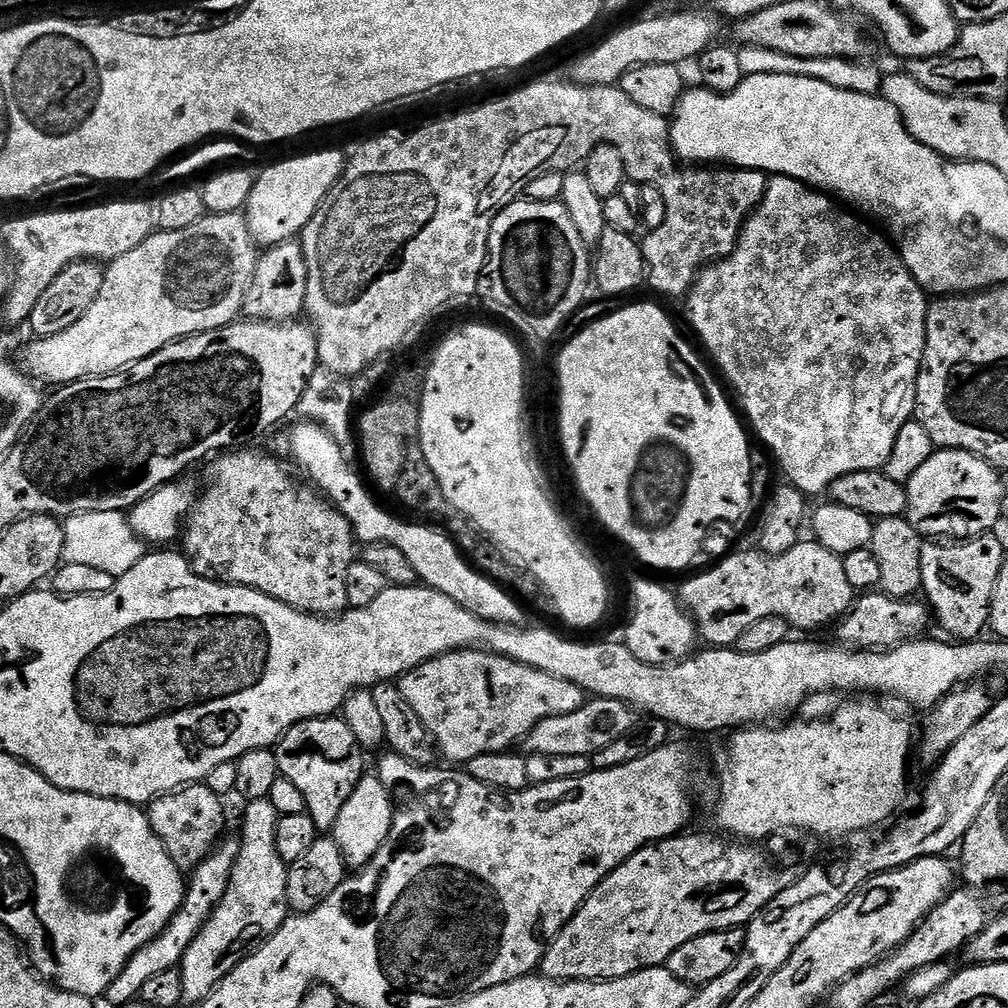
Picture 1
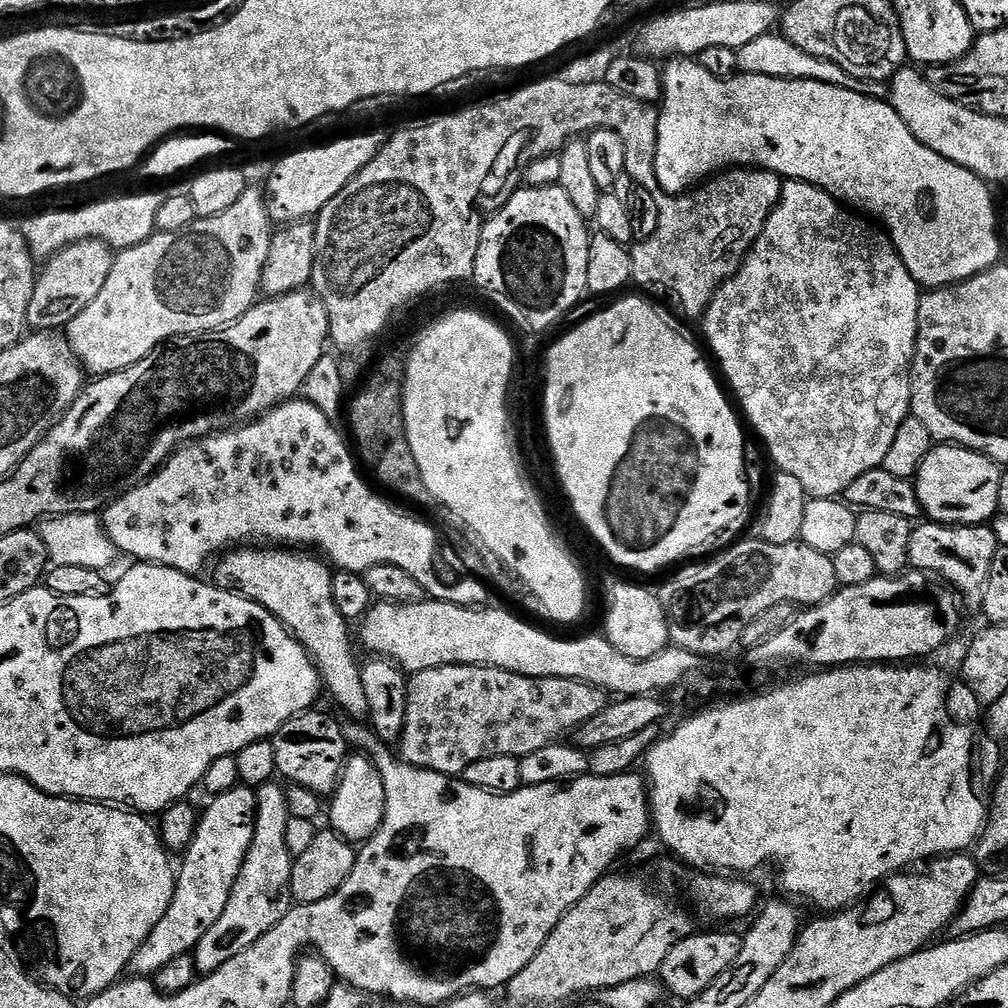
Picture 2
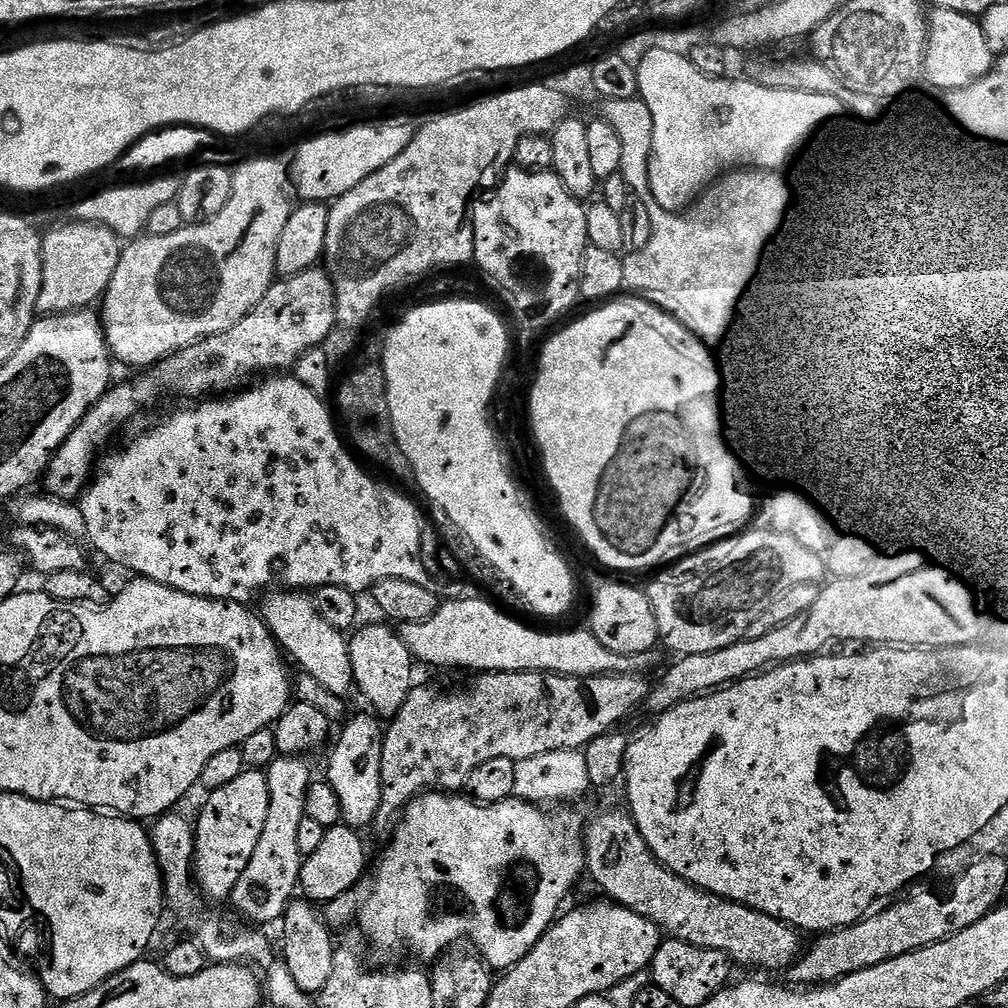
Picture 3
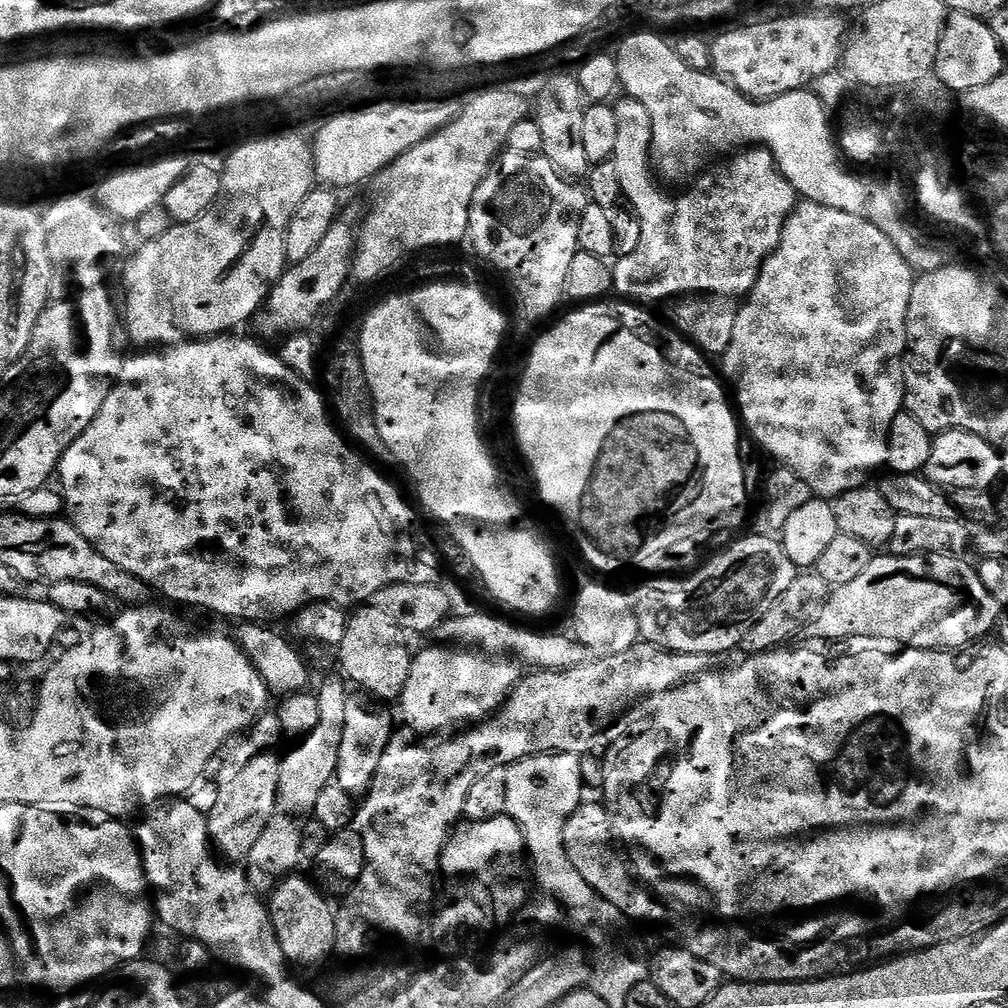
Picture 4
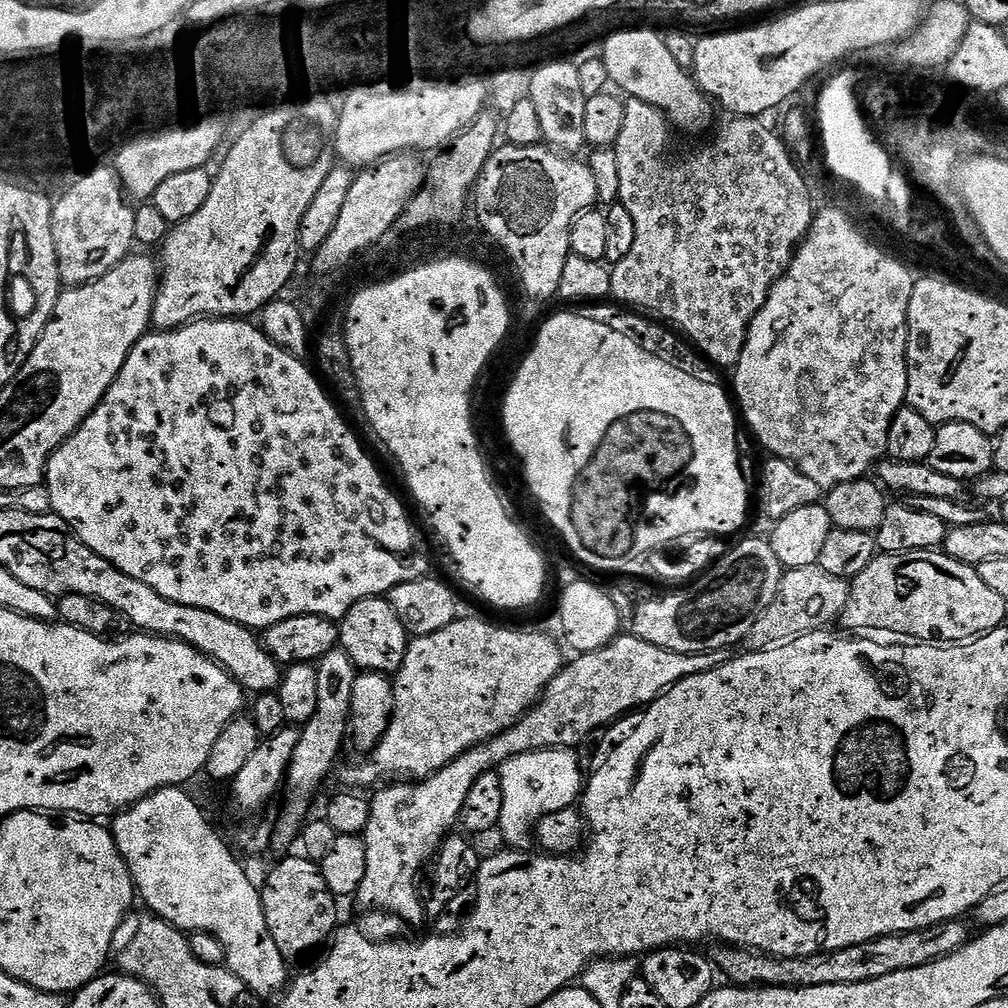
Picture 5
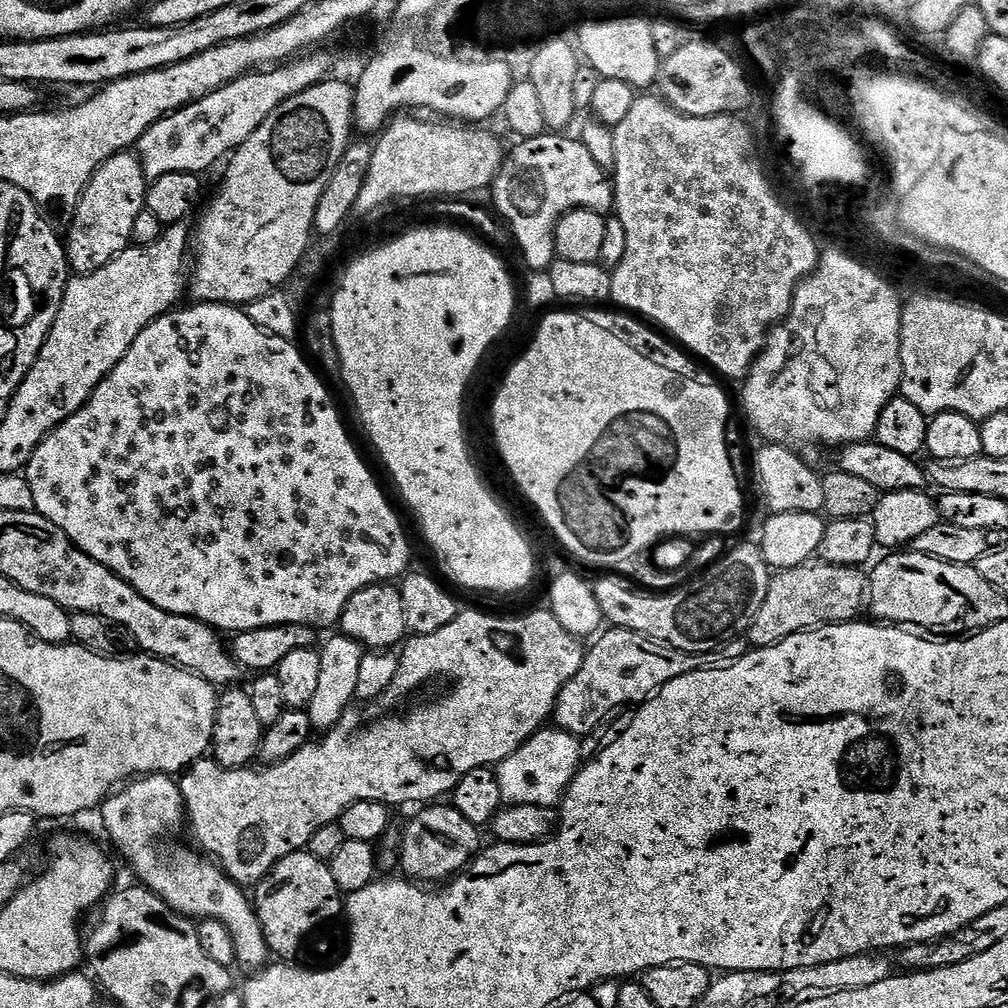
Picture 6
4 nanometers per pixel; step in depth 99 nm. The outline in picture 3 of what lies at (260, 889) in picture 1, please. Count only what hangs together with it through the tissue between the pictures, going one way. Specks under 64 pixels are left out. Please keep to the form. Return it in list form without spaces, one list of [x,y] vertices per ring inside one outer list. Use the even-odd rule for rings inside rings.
[[[281,755],[266,769],[270,786],[270,814],[266,814],[266,826],[258,846],[251,855],[250,864],[243,871],[238,884],[234,886],[231,903],[245,916],[252,926],[272,924],[283,917],[298,892],[302,857],[298,850],[298,826],[306,810],[306,790],[314,779],[308,769],[307,759],[298,756]]]

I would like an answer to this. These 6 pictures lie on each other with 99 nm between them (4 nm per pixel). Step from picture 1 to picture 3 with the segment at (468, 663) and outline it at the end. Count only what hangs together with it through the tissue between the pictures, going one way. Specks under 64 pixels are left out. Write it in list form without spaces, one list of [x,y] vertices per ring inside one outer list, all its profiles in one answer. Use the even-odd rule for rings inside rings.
[[[485,672],[477,675],[476,680],[469,682],[465,688],[456,688],[453,692],[443,692],[440,688],[420,688],[413,687],[412,693],[402,702],[402,710],[398,710],[396,716],[391,717],[384,733],[384,745],[382,746],[382,802],[376,814],[374,823],[377,829],[384,834],[391,833],[394,821],[399,817],[405,804],[412,801],[415,796],[423,793],[446,792],[456,794],[467,785],[470,774],[478,770],[486,762],[493,758],[510,758],[511,760],[525,760],[526,758],[538,758],[538,754],[550,754],[554,750],[570,750],[571,752],[583,750],[594,738],[598,738],[604,732],[611,732],[617,727],[619,720],[624,720],[636,707],[643,705],[648,698],[649,681],[644,676],[558,676],[547,672]]]

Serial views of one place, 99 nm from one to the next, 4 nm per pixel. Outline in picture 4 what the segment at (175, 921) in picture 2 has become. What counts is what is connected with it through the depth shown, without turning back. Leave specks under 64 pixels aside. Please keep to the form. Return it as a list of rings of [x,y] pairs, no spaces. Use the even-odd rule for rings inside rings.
[[[275,751],[261,752],[245,766],[243,772],[231,782],[219,785],[215,789],[216,801],[212,809],[207,809],[208,837],[212,839],[212,847],[228,862],[245,861],[250,850],[254,850],[258,838],[262,838],[262,830],[266,830],[266,822],[274,814],[274,806],[278,798],[278,770],[281,757]]]

